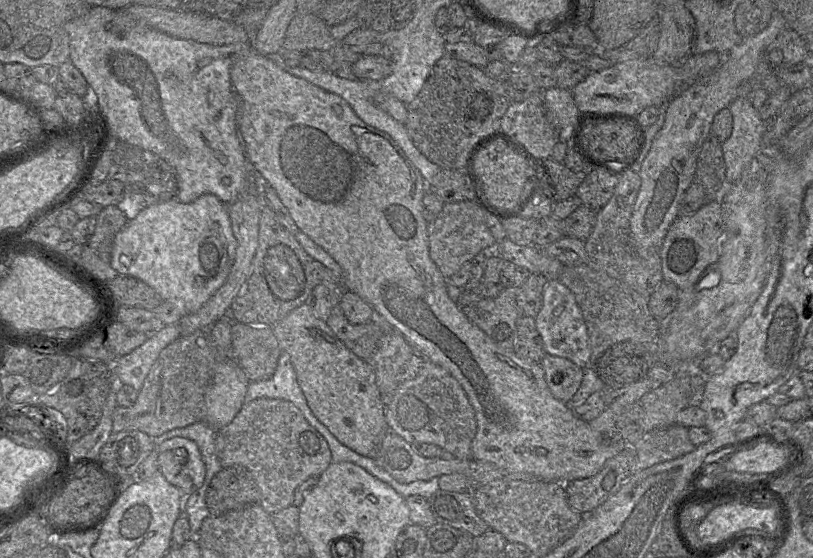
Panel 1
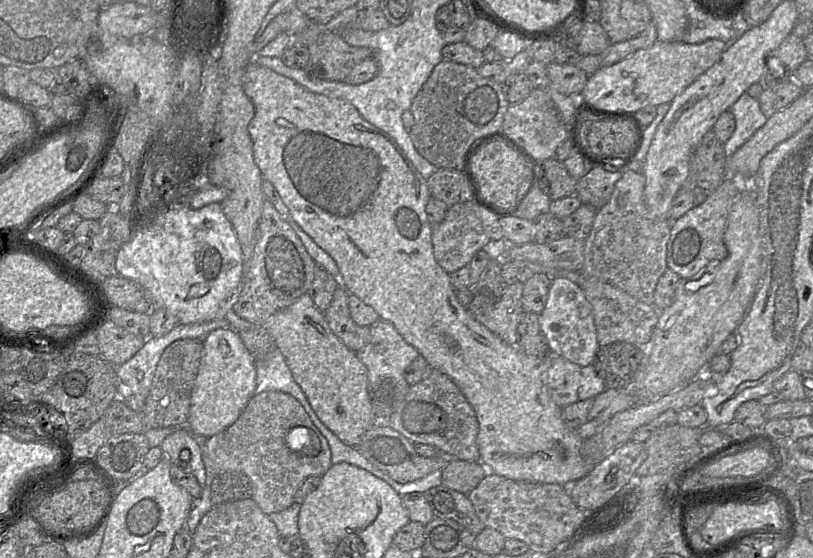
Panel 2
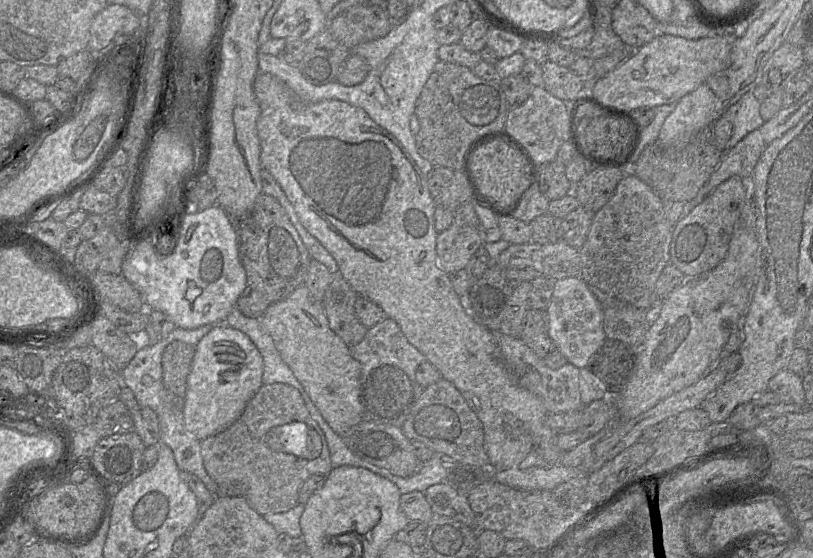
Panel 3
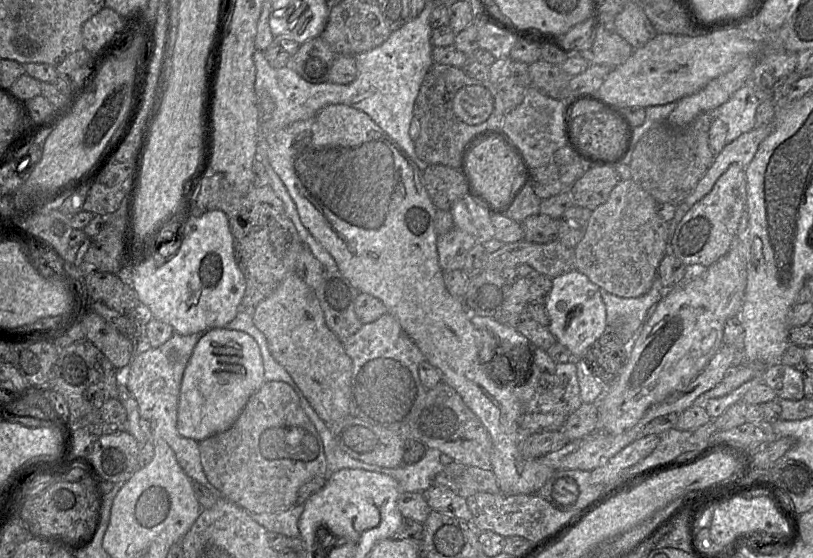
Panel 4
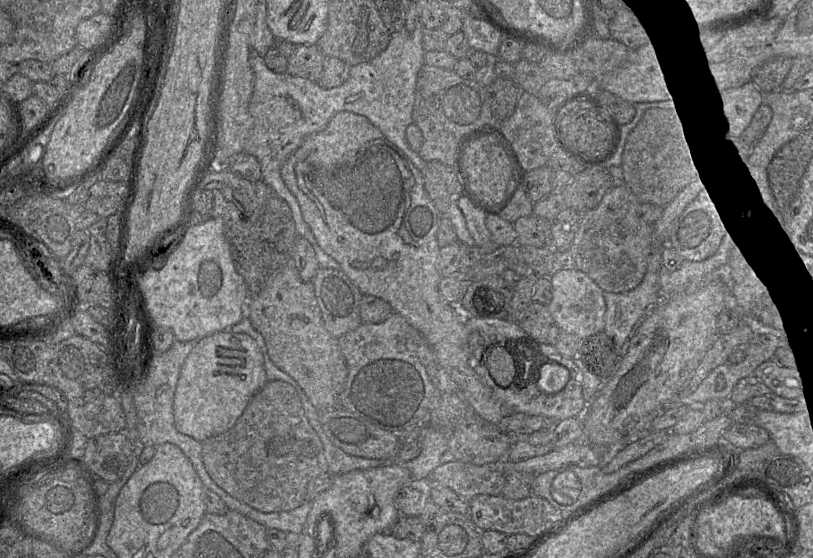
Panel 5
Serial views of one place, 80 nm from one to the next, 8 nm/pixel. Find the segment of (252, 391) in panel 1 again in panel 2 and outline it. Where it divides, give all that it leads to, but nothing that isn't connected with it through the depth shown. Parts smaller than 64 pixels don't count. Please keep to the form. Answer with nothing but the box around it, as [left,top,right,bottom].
[255,348,315,421]

